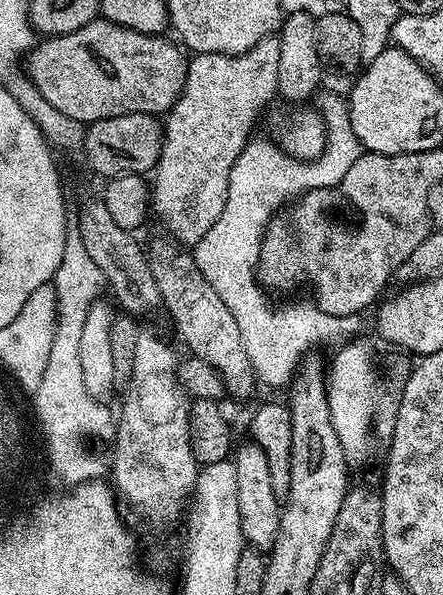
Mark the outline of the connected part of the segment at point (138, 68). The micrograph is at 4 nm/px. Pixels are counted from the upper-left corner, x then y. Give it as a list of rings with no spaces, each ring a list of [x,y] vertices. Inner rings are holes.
[[[103,17],[91,19],[74,33],[45,38],[26,56],[28,75],[41,95],[39,98],[66,117],[78,120],[81,125],[130,113],[163,116],[171,111],[183,93],[189,60],[185,48],[179,42],[171,43],[164,35],[138,33]]]

